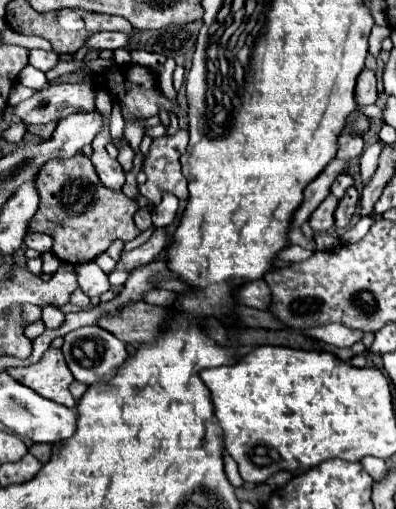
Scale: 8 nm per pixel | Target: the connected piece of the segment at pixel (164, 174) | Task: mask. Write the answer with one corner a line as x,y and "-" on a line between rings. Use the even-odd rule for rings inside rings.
179,128
173,136
161,136
155,138
151,144
151,150
147,158
143,160
143,172
147,176
147,182
139,186
139,192
157,206
163,198
163,194
171,192
179,200
189,198
187,180
181,174
179,158
185,154
189,142
189,132

